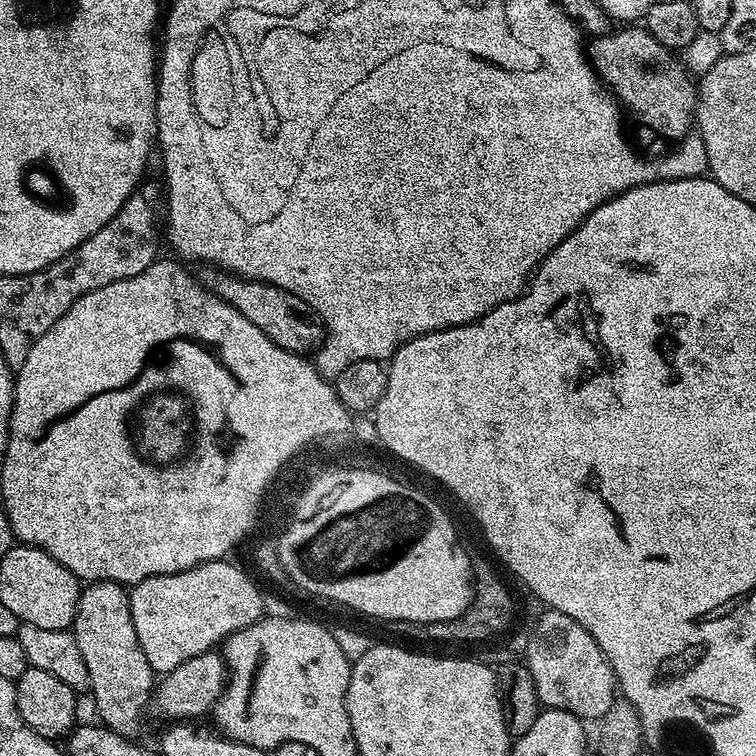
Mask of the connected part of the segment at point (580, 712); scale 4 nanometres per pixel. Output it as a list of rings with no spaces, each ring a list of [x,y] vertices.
[[[544,610],[522,660],[528,665],[530,678],[534,678],[534,690],[538,690],[544,708],[566,710],[582,721],[598,722],[618,699],[616,675],[598,642],[566,614]]]

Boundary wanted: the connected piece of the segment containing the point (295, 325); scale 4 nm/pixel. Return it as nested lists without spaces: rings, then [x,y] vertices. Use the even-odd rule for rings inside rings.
[[[216,274],[210,283],[210,290],[215,296],[221,296],[242,318],[254,322],[270,342],[282,346],[282,350],[299,352],[301,354],[312,354],[316,347],[323,345],[326,340],[324,324],[320,320],[320,315],[309,306],[302,302],[290,290],[282,290],[273,284],[258,282],[257,280],[243,280],[240,276],[231,274]]]

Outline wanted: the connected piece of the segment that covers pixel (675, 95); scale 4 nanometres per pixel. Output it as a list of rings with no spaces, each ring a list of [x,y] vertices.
[[[620,26],[606,33],[604,36],[595,37],[586,48],[587,58],[593,70],[599,76],[605,88],[609,89],[621,105],[626,109],[627,115],[632,115],[648,132],[653,132],[660,140],[679,142],[689,135],[694,128],[696,115],[697,81],[693,73],[684,67],[679,59],[658,38],[649,34],[644,26]]]

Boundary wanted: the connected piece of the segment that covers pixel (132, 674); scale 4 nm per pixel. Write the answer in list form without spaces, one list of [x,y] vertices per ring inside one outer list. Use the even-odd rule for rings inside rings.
[[[109,580],[89,583],[80,593],[70,631],[78,642],[78,650],[82,650],[86,670],[90,670],[90,696],[96,699],[99,723],[120,736],[136,738],[144,708],[146,712],[154,691],[154,673],[150,662],[146,662],[146,654],[142,654],[142,642],[138,642],[138,630],[134,630],[128,597],[123,584]]]

